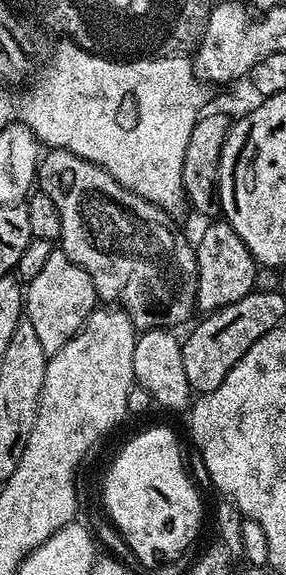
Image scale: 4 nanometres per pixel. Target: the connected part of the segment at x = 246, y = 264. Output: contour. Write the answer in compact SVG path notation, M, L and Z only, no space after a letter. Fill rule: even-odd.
M226 222L212 224L200 236L200 244L195 245L198 262L198 290L196 291L196 308L201 313L217 312L220 308L246 298L256 288L258 265L250 254L246 242Z

